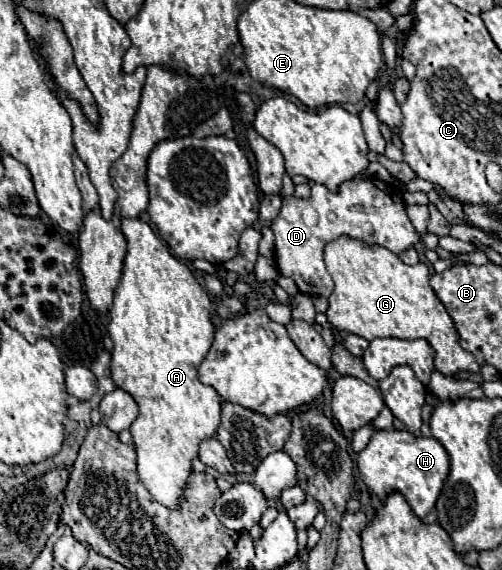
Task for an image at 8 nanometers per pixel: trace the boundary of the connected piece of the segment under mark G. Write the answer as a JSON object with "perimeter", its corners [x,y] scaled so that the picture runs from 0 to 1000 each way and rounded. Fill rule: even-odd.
{"perimeter":[[[675,416],[647,433],[647,465],[667,493],[647,553],[671,581],[707,584],[731,598],[751,591],[851,595],[867,612],[867,647],[875,654],[890,661],[906,661],[914,651],[958,654],[950,630],[918,609],[902,560],[859,507],[851,465],[807,465],[775,437],[735,433],[699,416]]]}

